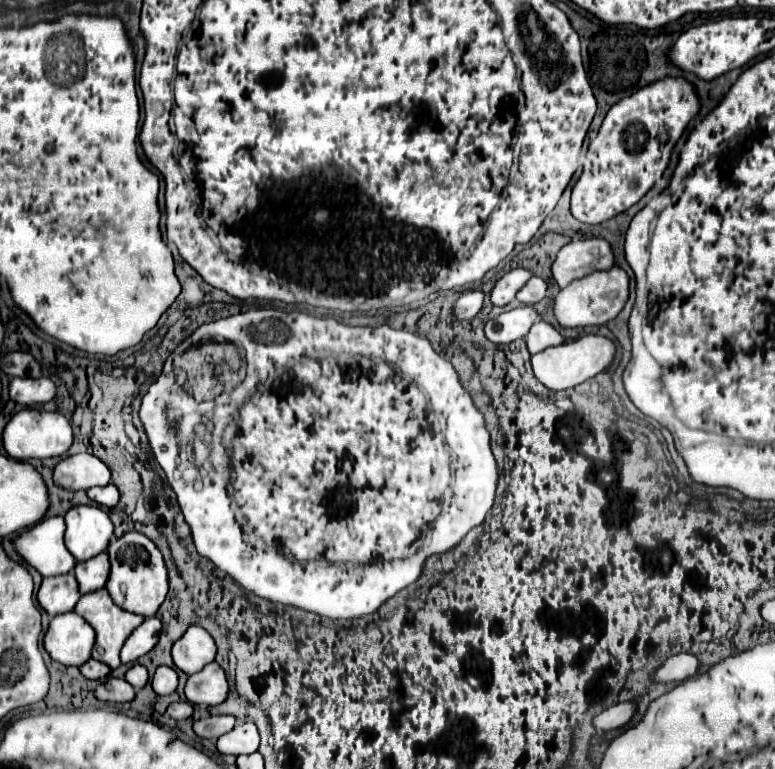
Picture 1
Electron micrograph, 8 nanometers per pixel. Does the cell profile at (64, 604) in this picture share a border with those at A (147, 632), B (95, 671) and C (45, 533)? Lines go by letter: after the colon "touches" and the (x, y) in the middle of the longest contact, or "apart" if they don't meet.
A: apart
B: apart
C: touches (58, 575)

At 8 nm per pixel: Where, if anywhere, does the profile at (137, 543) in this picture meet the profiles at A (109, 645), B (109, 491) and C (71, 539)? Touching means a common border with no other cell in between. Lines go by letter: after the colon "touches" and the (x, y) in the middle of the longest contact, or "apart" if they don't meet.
A: touches (121, 607)
B: apart
C: touches (109, 544)

